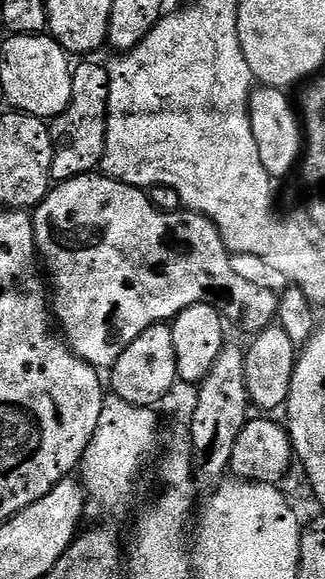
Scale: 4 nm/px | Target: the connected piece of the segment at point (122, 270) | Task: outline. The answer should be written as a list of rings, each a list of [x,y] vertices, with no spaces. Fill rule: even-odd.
[[[101,172],[93,174],[82,174],[79,178],[70,178],[66,182],[59,182],[46,195],[44,201],[33,211],[34,220],[34,244],[38,247],[41,261],[44,263],[45,273],[50,273],[49,281],[54,281],[52,290],[52,314],[56,319],[57,325],[62,325],[61,333],[65,341],[77,358],[83,358],[86,363],[95,368],[112,368],[116,360],[150,326],[169,323],[178,317],[180,312],[184,312],[188,307],[195,306],[201,302],[213,303],[227,319],[230,318],[238,326],[243,326],[247,330],[247,335],[253,336],[259,334],[265,326],[271,325],[278,316],[279,295],[272,291],[266,291],[264,288],[252,287],[236,276],[232,272],[230,263],[231,253],[226,249],[224,240],[220,232],[212,223],[202,214],[193,212],[167,212],[157,210],[150,202],[150,195],[145,189],[137,186],[129,186],[123,182],[117,182],[115,178],[108,178]]]

